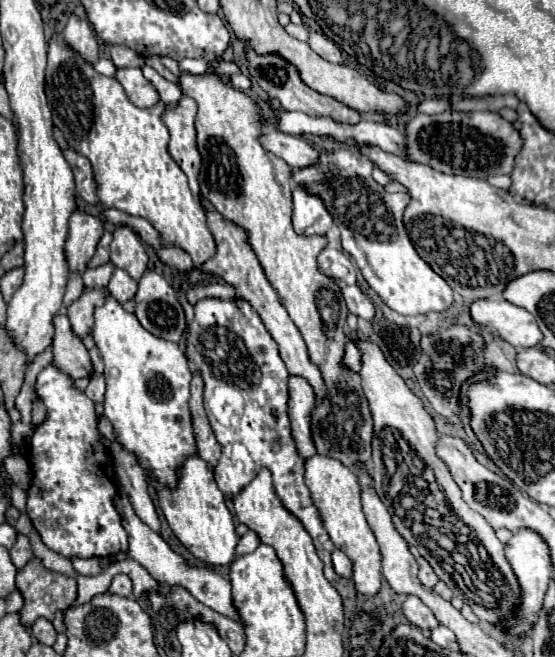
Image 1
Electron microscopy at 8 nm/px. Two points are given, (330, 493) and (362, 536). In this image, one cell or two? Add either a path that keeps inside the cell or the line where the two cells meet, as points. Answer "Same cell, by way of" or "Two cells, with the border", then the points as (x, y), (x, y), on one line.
Same cell, by way of (344, 498), (361, 528)

